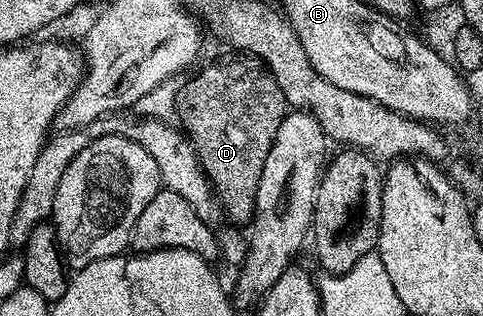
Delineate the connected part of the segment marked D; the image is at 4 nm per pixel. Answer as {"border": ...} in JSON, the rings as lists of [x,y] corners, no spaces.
{"border":[[[237,55],[221,59],[193,76],[176,96],[176,116],[191,140],[203,171],[211,182],[228,222],[246,226],[255,214],[256,191],[265,158],[281,125],[283,99],[275,83],[265,75],[267,67],[257,61],[253,67],[239,67]]]}

